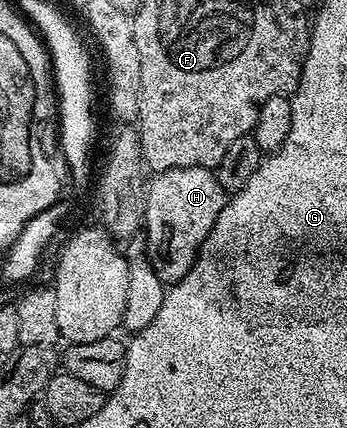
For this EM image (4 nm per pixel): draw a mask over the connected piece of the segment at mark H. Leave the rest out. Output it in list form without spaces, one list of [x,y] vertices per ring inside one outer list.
[[[185,166],[175,168],[175,216],[171,216],[171,240],[169,240],[169,262],[163,264],[161,283],[164,286],[178,284],[186,272],[193,266],[199,256],[205,238],[213,230],[213,222],[217,222],[217,214],[221,214],[225,203],[225,194],[221,190],[221,182],[217,182],[214,171],[209,168]]]

